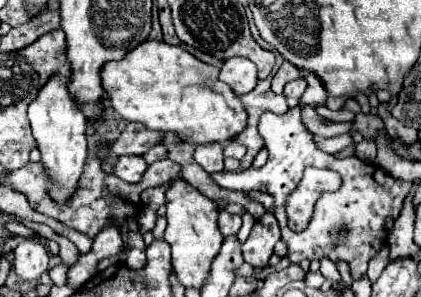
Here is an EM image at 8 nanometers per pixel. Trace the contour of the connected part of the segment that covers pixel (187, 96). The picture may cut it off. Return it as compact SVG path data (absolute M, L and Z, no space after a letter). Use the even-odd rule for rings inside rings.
M146 40L138 44L134 50L130 50L126 58L118 62L106 62L106 66L102 66L100 76L110 106L124 120L140 122L150 130L174 132L188 142L208 144L208 142L228 142L246 126L246 110L240 98L232 92L232 88L218 80L218 68L194 58L190 52L182 50L180 46L170 46L158 40Z

